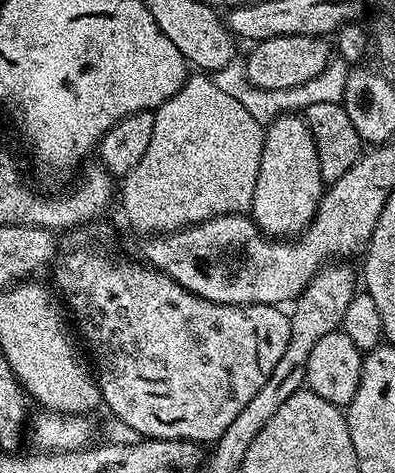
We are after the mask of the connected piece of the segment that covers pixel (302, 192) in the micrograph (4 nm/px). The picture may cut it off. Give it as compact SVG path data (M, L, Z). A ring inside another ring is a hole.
M301 114L276 116L270 127L268 123L262 137L260 173L256 177L252 204L254 222L270 237L297 236L314 222L323 190L316 141L305 118Z

